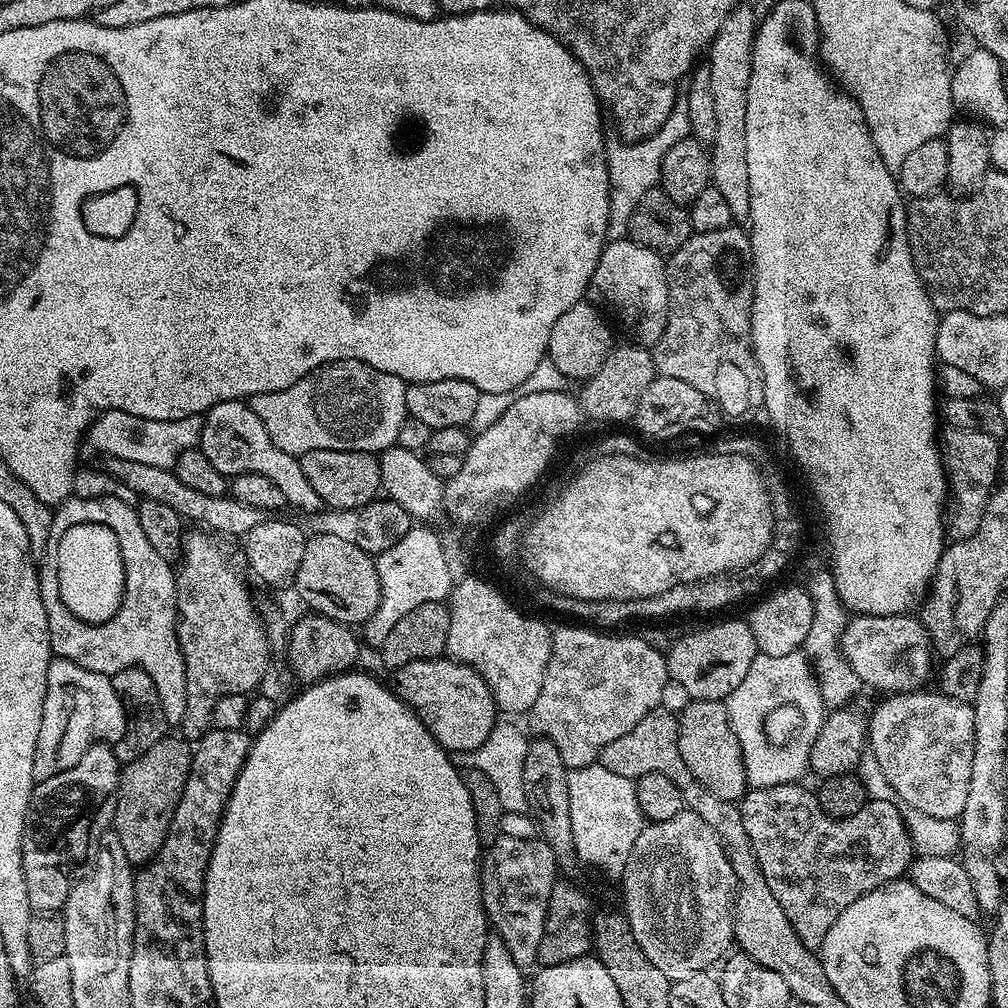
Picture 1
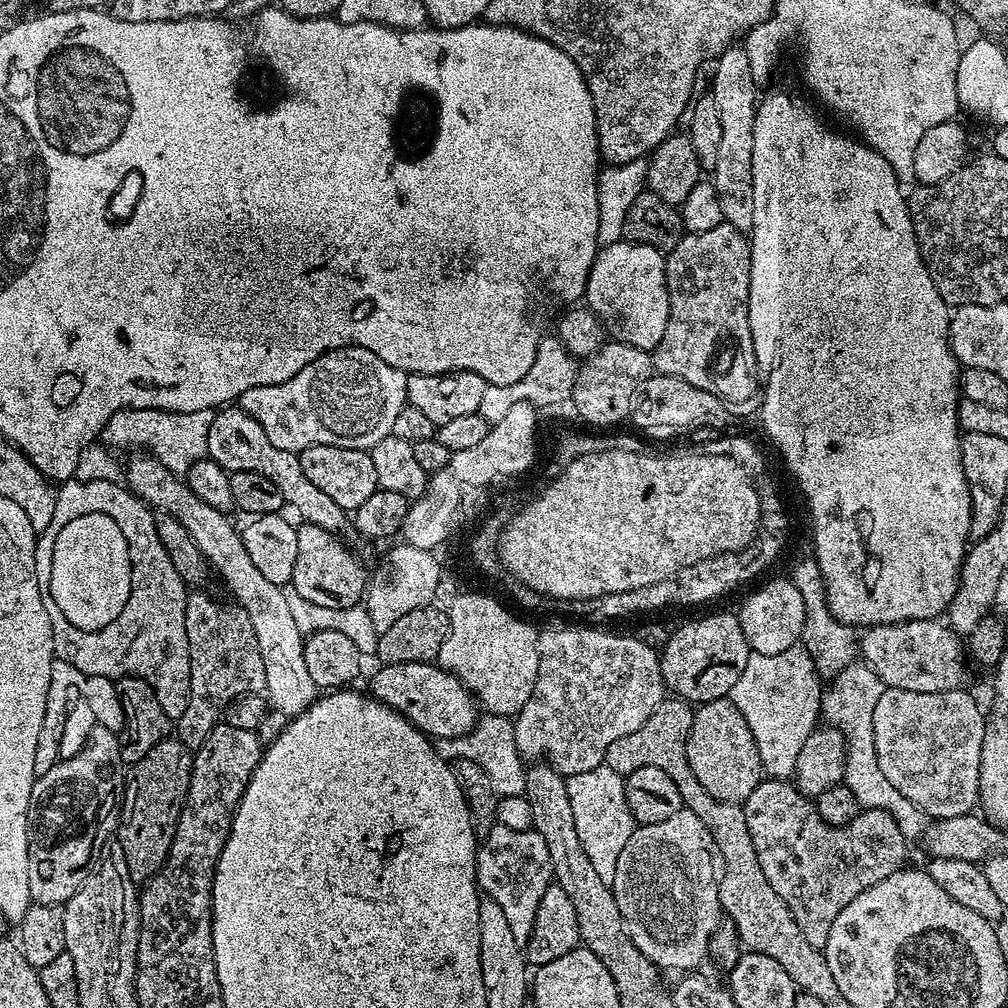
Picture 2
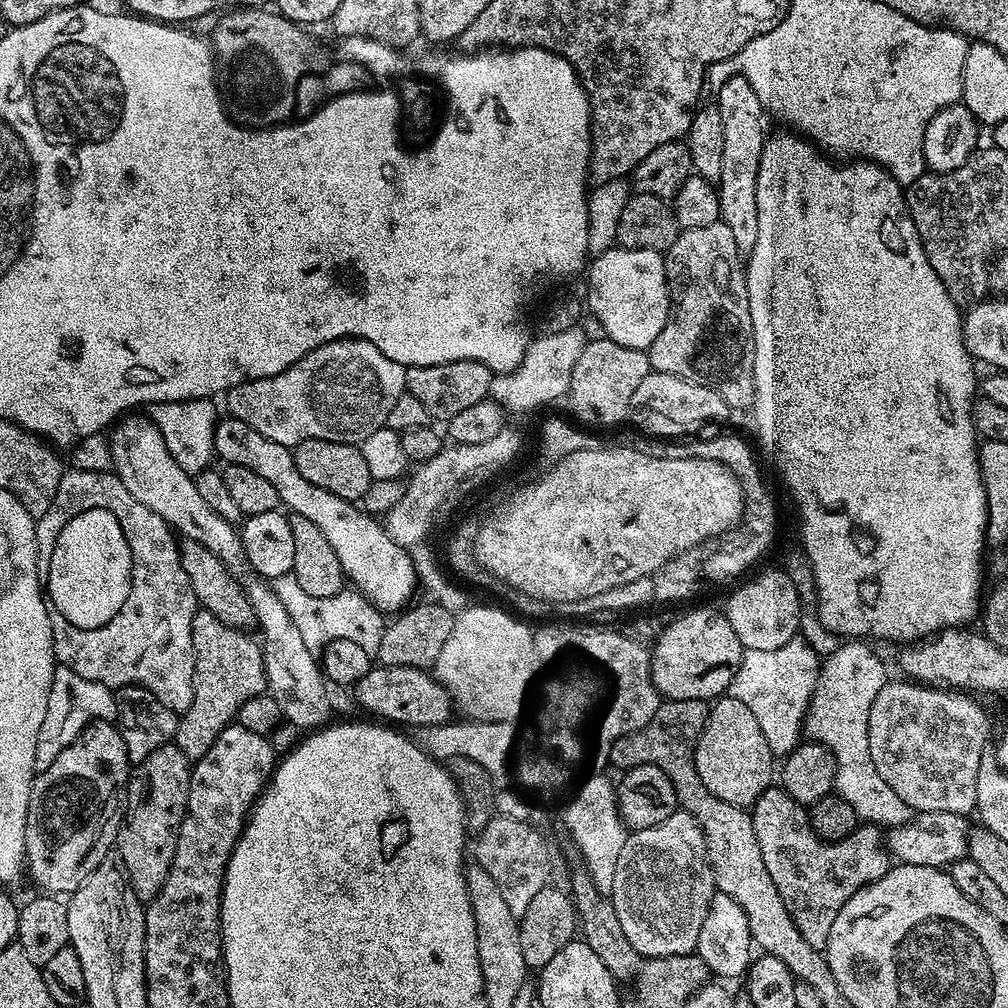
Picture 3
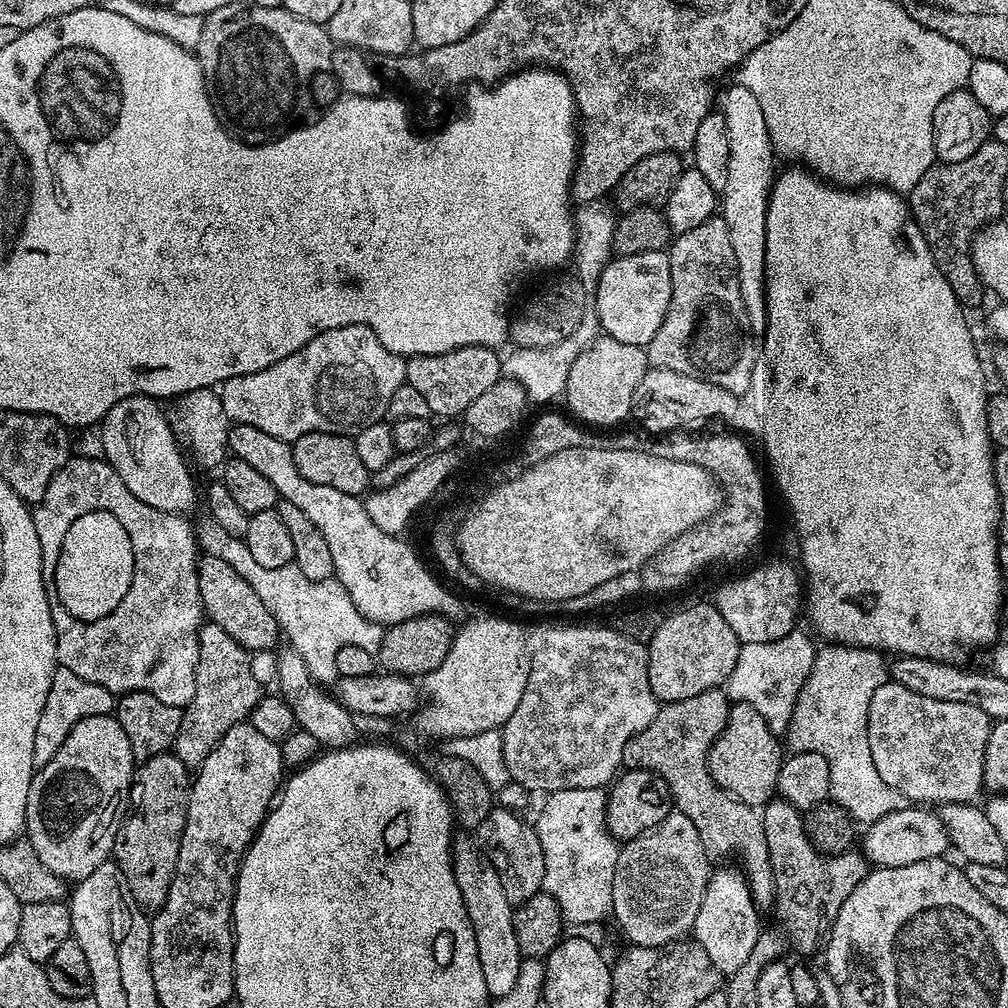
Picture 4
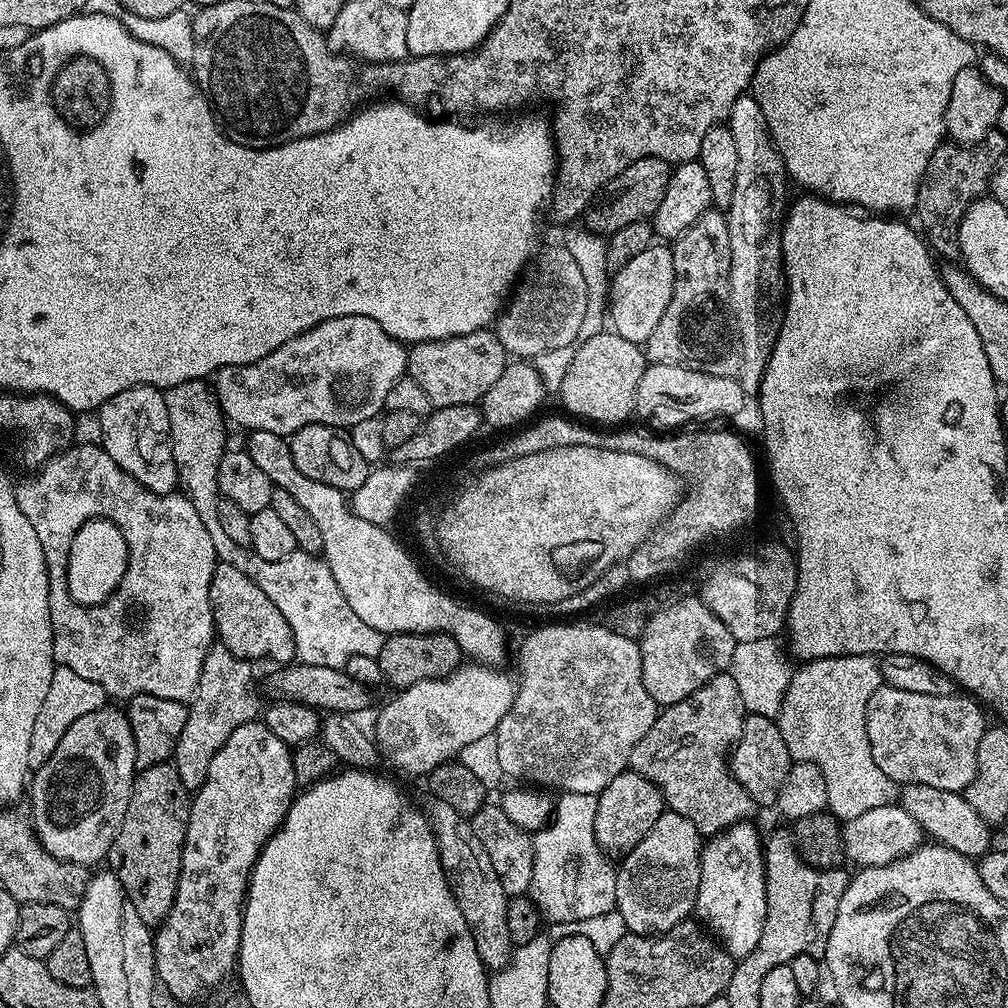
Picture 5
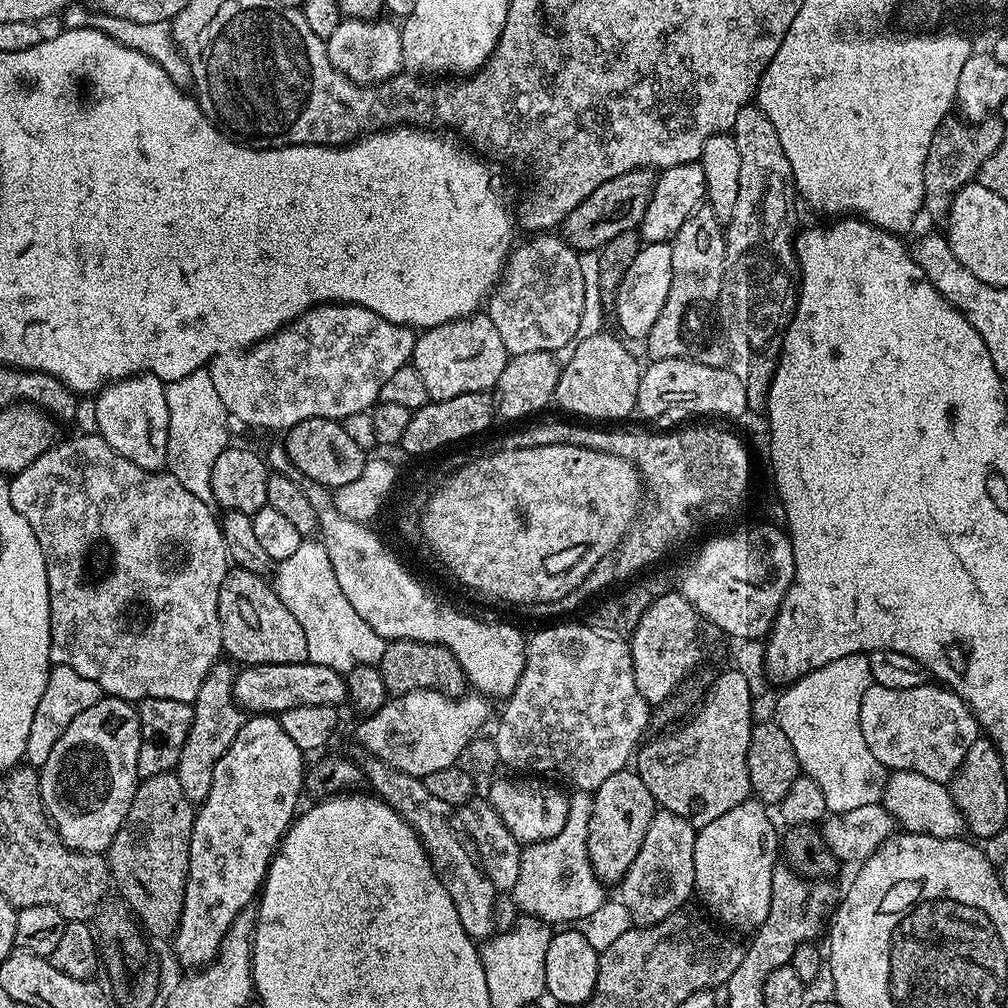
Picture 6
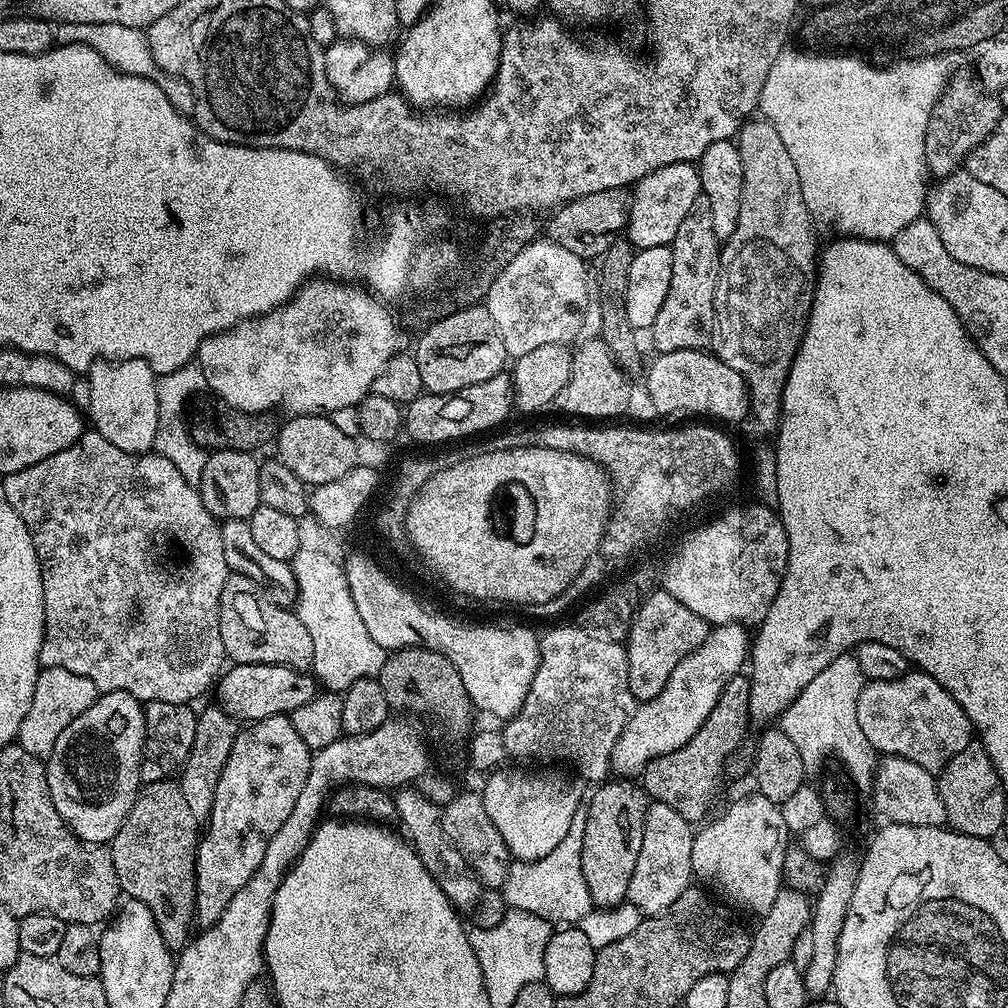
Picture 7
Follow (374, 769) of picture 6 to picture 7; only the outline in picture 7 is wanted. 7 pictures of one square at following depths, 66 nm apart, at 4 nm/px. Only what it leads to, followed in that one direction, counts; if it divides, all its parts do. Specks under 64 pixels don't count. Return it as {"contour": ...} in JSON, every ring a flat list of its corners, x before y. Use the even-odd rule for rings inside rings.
{"contour":[[414,786,395,789,392,800,396,807,396,818,401,824,399,827,410,841,412,849,422,858,422,866,430,870,434,882,438,882,442,892,458,910,470,907,473,909,479,903,482,885,474,869,468,865,466,858,462,858,462,854,446,834,444,824,440,820,441,805,430,802,430,798,422,798,422,794,418,794]]}

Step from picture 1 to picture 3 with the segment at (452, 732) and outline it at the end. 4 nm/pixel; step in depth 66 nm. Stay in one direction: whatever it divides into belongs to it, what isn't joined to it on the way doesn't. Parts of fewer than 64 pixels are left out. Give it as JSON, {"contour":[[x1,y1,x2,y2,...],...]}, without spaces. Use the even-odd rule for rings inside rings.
{"contour":[[374,666,354,686,356,700,368,712,373,712,373,717,384,722,391,722,396,726,412,724,413,729,425,728,431,724,447,724,454,712,452,697,448,691,440,685,439,680,431,671,422,668,411,668,410,666]]}

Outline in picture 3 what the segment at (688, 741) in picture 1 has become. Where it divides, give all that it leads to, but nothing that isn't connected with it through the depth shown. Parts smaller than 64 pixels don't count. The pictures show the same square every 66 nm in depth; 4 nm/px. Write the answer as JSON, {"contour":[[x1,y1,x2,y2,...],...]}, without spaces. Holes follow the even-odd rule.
{"contour":[[731,694,711,701,704,729,694,750,694,766,698,770,698,778,702,778,702,786,706,786,714,798,722,798,722,802,747,809,773,783,772,763,774,757,770,746,766,746,758,718,754,718,748,707]]}

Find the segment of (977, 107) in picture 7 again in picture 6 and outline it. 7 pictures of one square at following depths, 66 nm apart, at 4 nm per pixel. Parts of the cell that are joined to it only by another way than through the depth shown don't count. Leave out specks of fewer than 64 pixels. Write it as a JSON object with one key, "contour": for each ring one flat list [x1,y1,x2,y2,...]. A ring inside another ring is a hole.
{"contour":[[949,118,938,126,934,138,930,142,930,150,926,154,924,167,924,212,934,219,943,221,952,205,952,197,959,188,973,183,977,179,982,162,1002,146,1002,138,1006,134,1005,121,999,118,984,118,977,128,967,128,963,119]]}

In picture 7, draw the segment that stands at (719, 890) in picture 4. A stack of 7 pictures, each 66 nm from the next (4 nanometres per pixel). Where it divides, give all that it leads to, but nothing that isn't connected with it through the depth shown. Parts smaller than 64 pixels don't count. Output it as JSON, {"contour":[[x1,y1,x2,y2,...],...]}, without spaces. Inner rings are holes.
{"contour":[[760,793,736,799,716,820,695,833,691,846,691,868,693,875,714,884,732,901,762,914,774,904,783,887,782,865,790,847,788,830,779,805,770,802]]}

